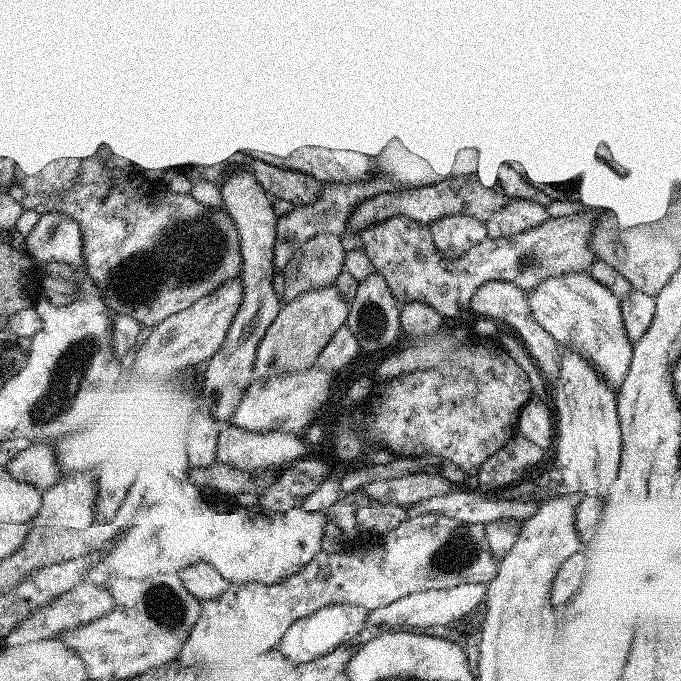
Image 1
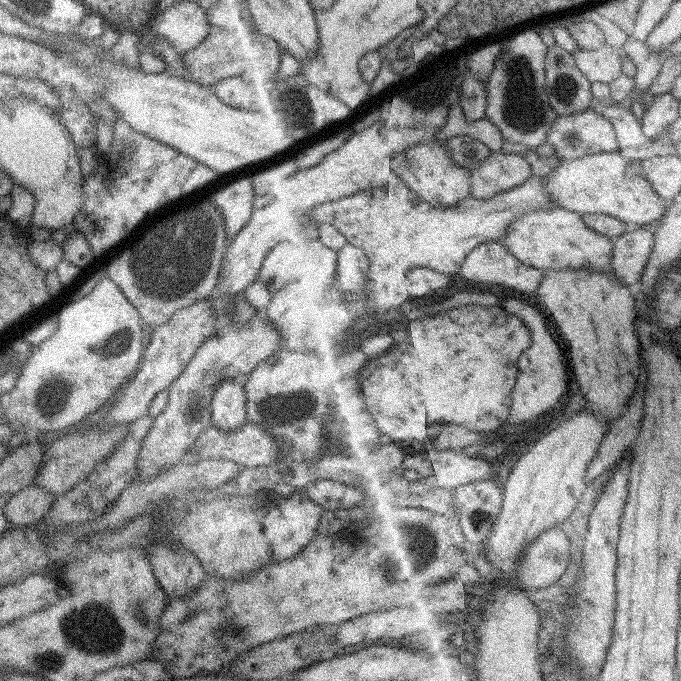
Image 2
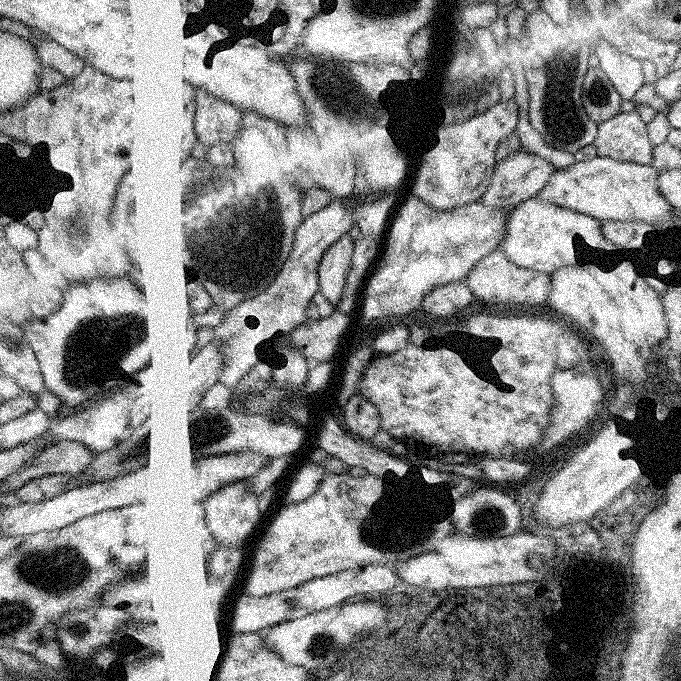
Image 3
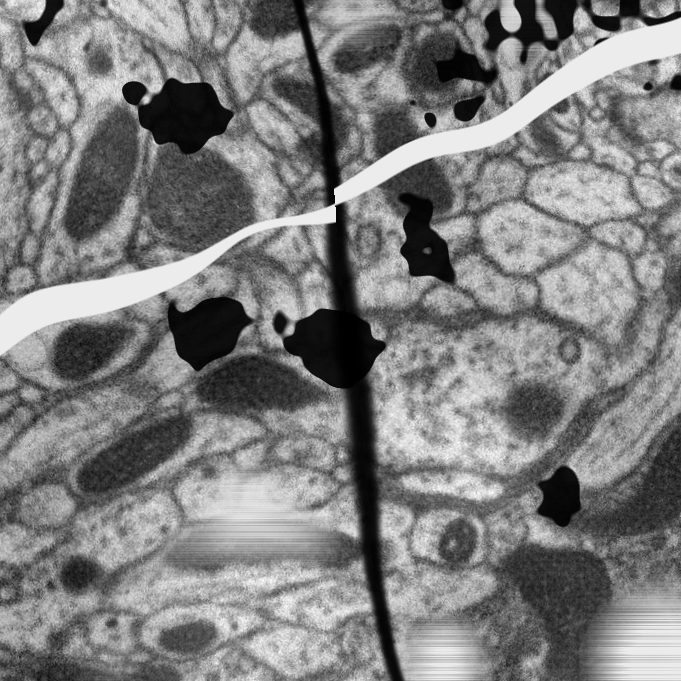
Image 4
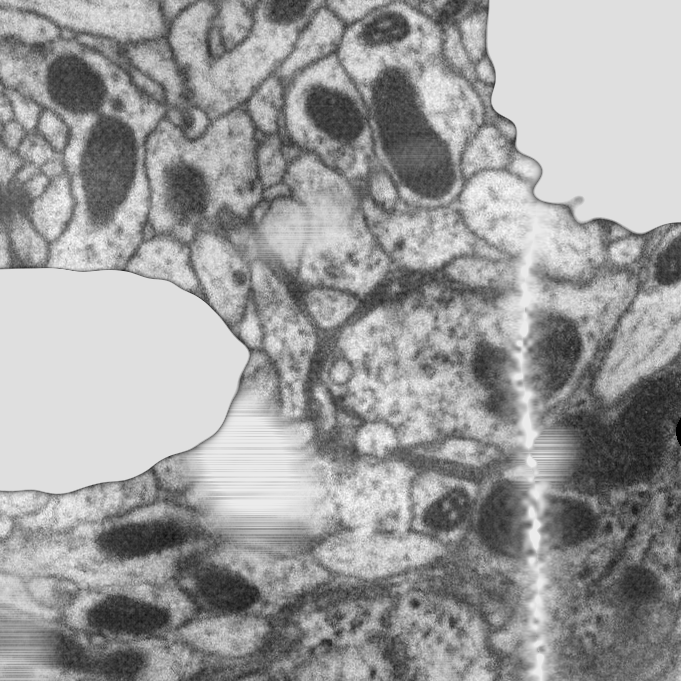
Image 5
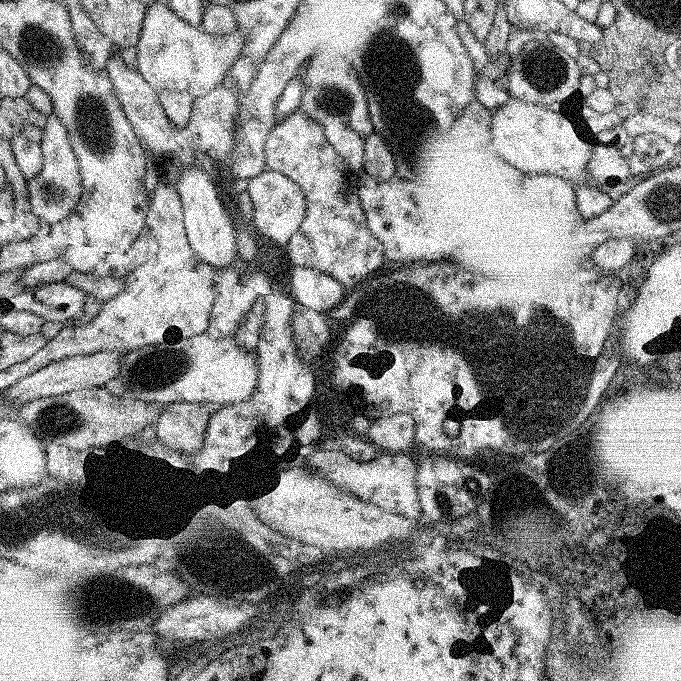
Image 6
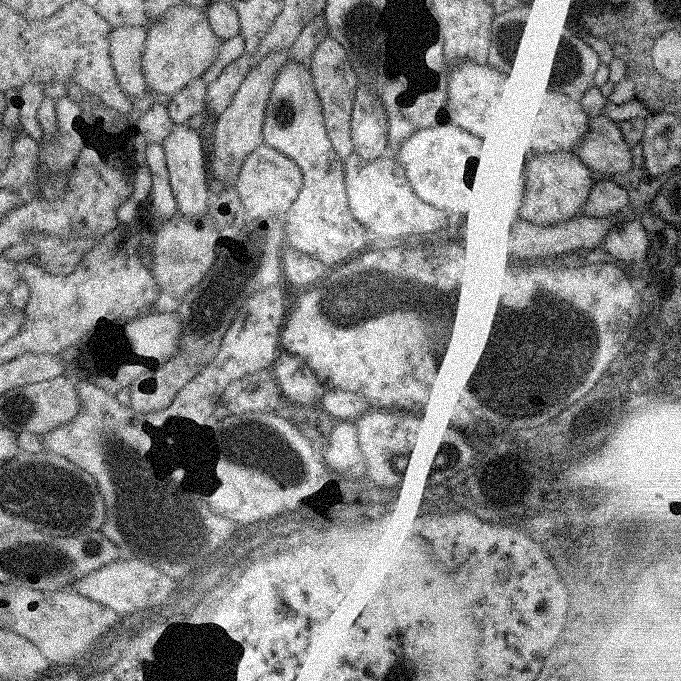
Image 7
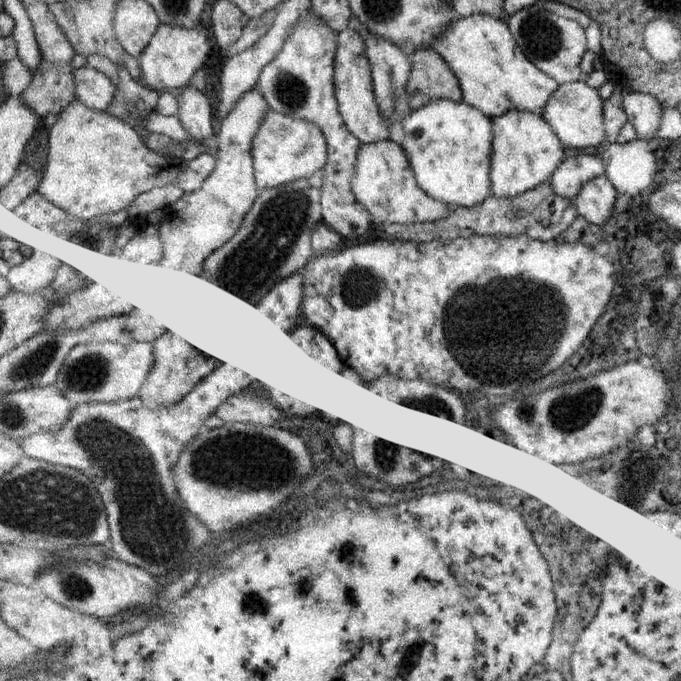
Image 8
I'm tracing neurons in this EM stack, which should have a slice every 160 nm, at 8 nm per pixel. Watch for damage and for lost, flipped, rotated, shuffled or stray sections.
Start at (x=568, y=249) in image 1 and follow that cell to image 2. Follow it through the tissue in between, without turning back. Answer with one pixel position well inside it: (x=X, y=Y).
(x=404, y=231)

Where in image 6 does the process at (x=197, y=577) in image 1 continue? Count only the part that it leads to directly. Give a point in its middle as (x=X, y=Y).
(x=181, y=430)

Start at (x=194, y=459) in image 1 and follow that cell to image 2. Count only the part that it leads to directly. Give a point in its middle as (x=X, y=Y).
(x=229, y=411)

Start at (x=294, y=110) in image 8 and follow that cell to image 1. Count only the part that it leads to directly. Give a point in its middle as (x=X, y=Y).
(x=303, y=330)

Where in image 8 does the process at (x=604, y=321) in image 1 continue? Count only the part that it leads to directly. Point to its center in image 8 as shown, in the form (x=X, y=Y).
(x=451, y=148)

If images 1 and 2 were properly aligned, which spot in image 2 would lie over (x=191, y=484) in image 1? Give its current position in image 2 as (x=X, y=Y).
(x=223, y=491)

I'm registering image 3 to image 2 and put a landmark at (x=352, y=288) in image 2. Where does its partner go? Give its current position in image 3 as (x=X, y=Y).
(x=371, y=310)

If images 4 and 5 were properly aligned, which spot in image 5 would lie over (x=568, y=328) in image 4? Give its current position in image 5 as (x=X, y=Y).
(x=558, y=304)

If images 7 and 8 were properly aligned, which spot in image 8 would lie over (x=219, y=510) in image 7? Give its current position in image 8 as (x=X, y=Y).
(x=226, y=534)

